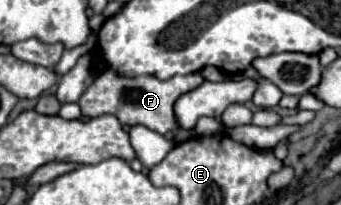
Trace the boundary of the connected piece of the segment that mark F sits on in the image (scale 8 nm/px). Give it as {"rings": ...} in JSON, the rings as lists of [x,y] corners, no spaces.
{"rings":[[[108,69],[100,73],[96,81],[88,85],[88,89],[82,93],[78,105],[82,107],[82,115],[86,117],[100,117],[100,115],[116,115],[122,125],[144,125],[160,135],[166,135],[168,131],[178,129],[178,121],[174,115],[174,103],[180,95],[196,89],[202,83],[200,73],[190,73],[190,75],[176,75],[166,81],[160,81],[152,75],[144,77],[122,77],[114,69]]]}

